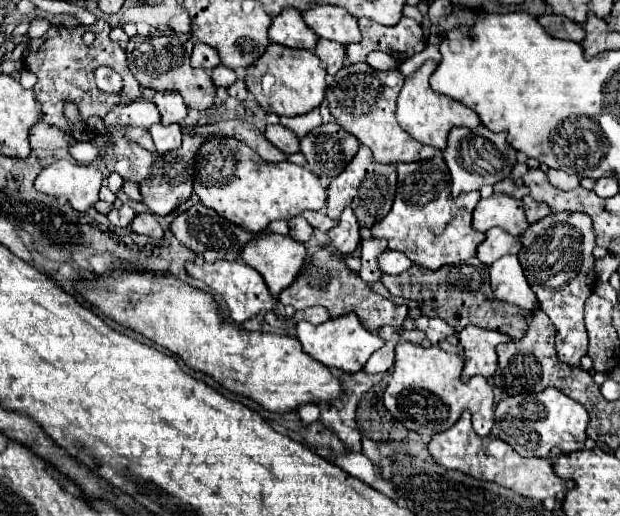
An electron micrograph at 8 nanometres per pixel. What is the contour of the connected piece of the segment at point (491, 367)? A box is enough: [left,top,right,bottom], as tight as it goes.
[449,325,509,381]

